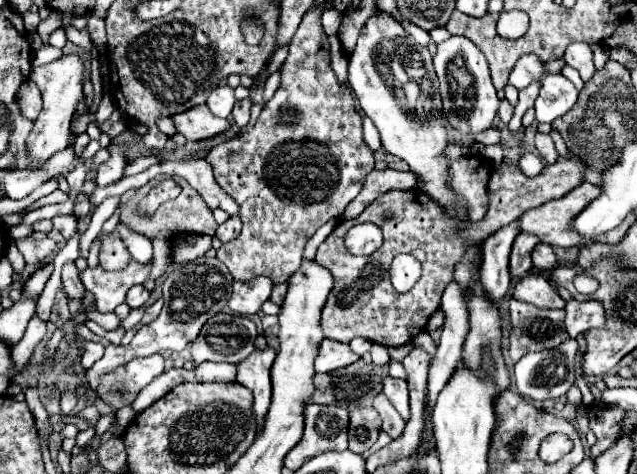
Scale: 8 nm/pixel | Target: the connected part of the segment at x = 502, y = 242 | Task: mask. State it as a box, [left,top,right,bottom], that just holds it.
[481,220,521,302]

